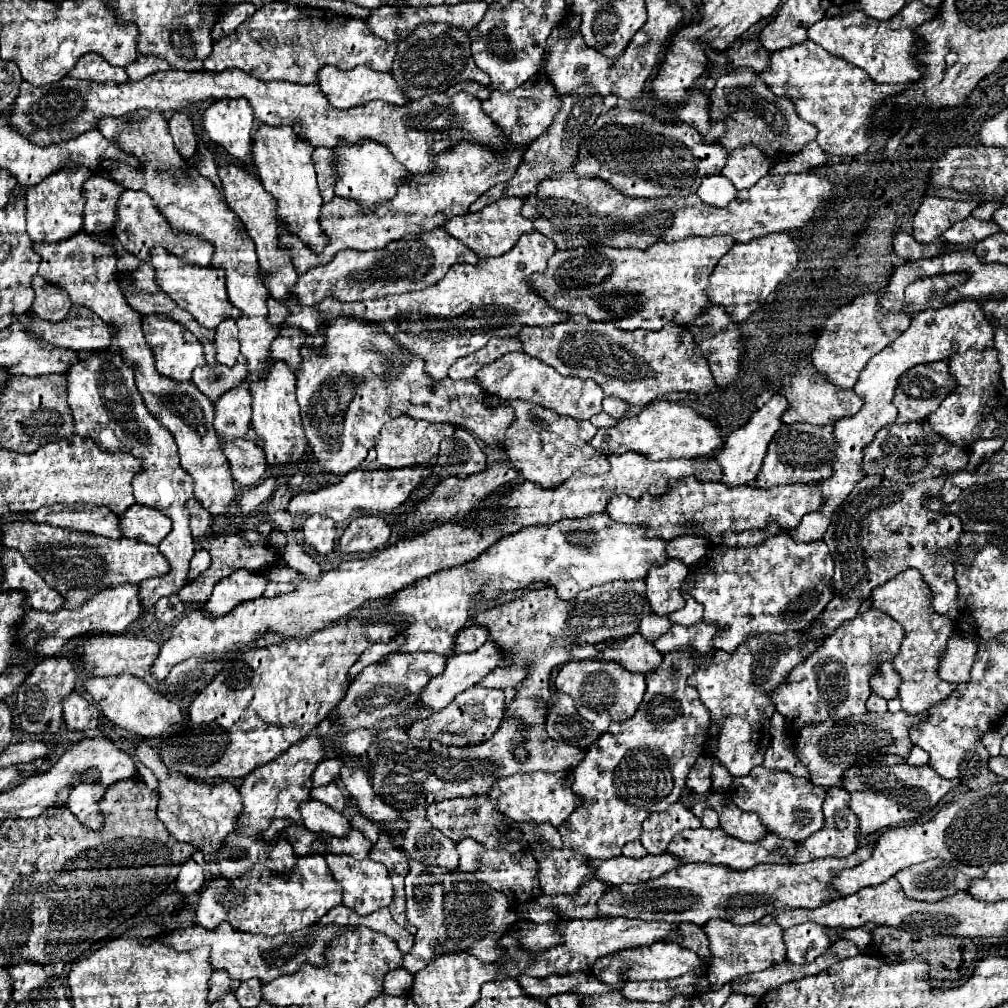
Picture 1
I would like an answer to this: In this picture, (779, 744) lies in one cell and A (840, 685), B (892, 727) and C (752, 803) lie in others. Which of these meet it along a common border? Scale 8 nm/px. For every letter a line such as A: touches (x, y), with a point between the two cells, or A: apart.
A: touches (784, 723)
B: touches (798, 758)
C: touches (785, 772)

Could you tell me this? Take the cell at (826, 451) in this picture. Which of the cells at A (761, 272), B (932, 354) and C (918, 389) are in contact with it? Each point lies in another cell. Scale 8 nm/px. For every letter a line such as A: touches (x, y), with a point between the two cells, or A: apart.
A: apart
B: touches (833, 455)
C: apart

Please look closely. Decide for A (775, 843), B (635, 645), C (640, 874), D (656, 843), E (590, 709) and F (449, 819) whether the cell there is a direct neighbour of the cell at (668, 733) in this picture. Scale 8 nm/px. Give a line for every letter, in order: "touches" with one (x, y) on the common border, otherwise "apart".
A: apart
B: touches (657, 667)
C: touches (601, 860)
D: touches (654, 812)
E: touches (636, 710)
F: touches (550, 848)

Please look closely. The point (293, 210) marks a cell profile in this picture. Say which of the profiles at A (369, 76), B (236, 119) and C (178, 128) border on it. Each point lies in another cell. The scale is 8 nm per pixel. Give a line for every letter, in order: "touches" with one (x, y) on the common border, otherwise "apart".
A: apart
B: touches (252, 140)
C: apart

